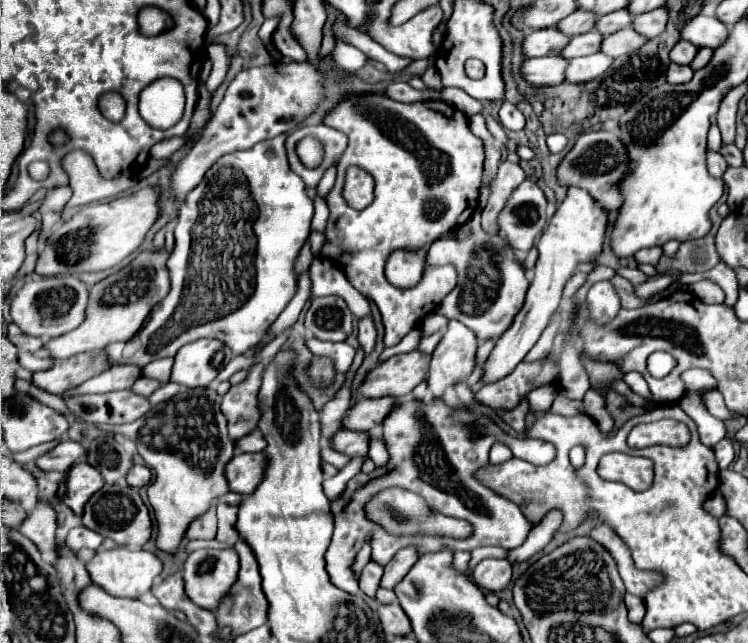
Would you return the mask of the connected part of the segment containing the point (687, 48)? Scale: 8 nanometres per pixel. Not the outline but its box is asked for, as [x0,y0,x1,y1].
[671,40,697,64]

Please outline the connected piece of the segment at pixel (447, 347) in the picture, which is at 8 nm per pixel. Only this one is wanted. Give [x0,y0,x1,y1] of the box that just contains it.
[427,320,477,398]

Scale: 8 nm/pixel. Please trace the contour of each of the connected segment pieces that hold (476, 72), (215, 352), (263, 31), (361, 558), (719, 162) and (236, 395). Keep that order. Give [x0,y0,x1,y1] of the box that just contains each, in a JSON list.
[[465,60,485,78],[171,340,231,388],[258,18,279,46],[352,540,371,573],[707,152,727,178],[221,364,263,442]]

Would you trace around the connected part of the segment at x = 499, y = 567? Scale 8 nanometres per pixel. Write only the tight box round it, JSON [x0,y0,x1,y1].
[473,560,511,592]

